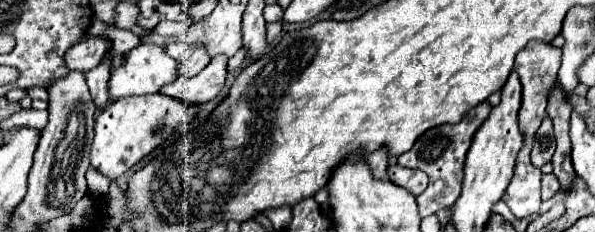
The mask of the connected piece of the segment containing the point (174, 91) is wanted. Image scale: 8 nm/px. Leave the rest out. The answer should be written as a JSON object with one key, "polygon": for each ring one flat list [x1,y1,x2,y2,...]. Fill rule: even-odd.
{"polygon":[[217,55,199,75,191,79,177,77,173,83,165,85,159,93,179,99,181,103,187,105,201,105,219,95,219,91,225,85,225,75,227,75,227,57]]}

